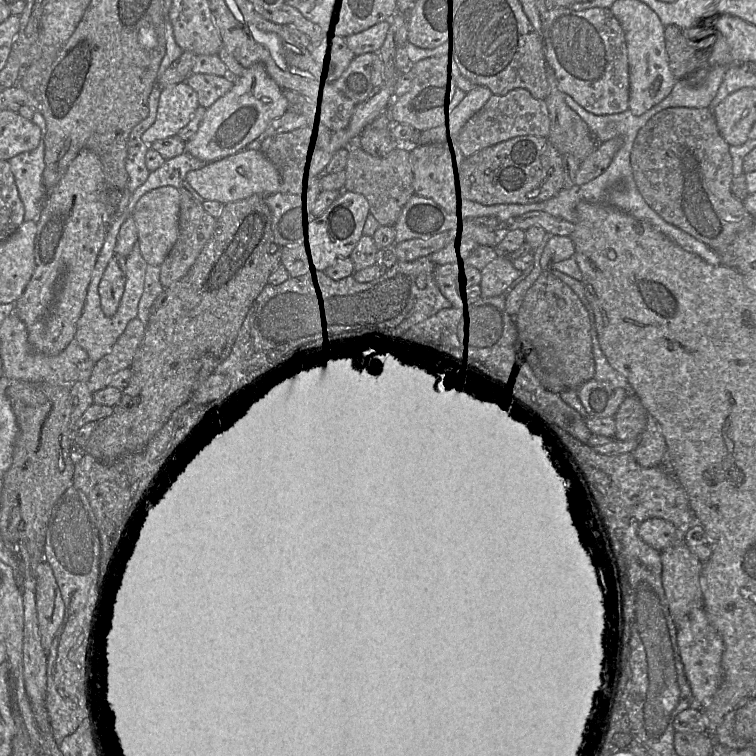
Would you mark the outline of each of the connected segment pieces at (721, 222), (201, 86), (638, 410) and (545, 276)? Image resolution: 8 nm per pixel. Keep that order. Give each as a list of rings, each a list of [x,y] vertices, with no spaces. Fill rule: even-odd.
[[[674,107],[658,112],[640,129],[630,158],[637,188],[647,205],[664,221],[708,245],[719,256],[740,232],[755,221],[746,210],[744,201],[736,198],[731,191],[734,175],[729,147],[718,130],[710,107]]]
[[[191,73],[186,79],[186,83],[198,95],[199,106],[205,109],[211,107],[220,97],[228,93],[232,89],[234,81],[233,77],[196,73]]]
[[[631,393],[621,404],[615,415],[615,419],[617,433],[614,438],[616,440],[626,441],[639,439],[647,428],[649,414],[640,398]]]
[[[551,272],[542,273],[527,291],[515,316],[522,354],[549,390],[578,389],[594,378],[593,330],[590,314],[577,294]]]

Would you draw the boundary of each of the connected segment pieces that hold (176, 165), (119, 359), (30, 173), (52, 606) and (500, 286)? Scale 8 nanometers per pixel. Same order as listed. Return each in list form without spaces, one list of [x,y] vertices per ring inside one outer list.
[[[184,151],[179,156],[165,160],[162,166],[149,173],[147,180],[131,195],[129,205],[137,201],[148,191],[159,187],[183,187],[188,172],[205,166],[206,163]]]
[[[138,318],[132,319],[127,324],[111,351],[94,363],[92,373],[87,380],[92,393],[107,387],[108,379],[116,372],[130,368],[144,332],[145,324]]]
[[[39,111],[34,112],[32,121],[41,130],[41,140],[34,150],[21,153],[8,160],[18,189],[20,199],[24,205],[24,221],[37,223],[48,190],[43,183],[45,169],[46,122]]]
[[[47,561],[37,567],[36,610],[42,646],[47,653],[65,614],[58,583]]]
[[[499,253],[483,270],[482,296],[494,297],[507,291],[523,276],[505,254]]]

